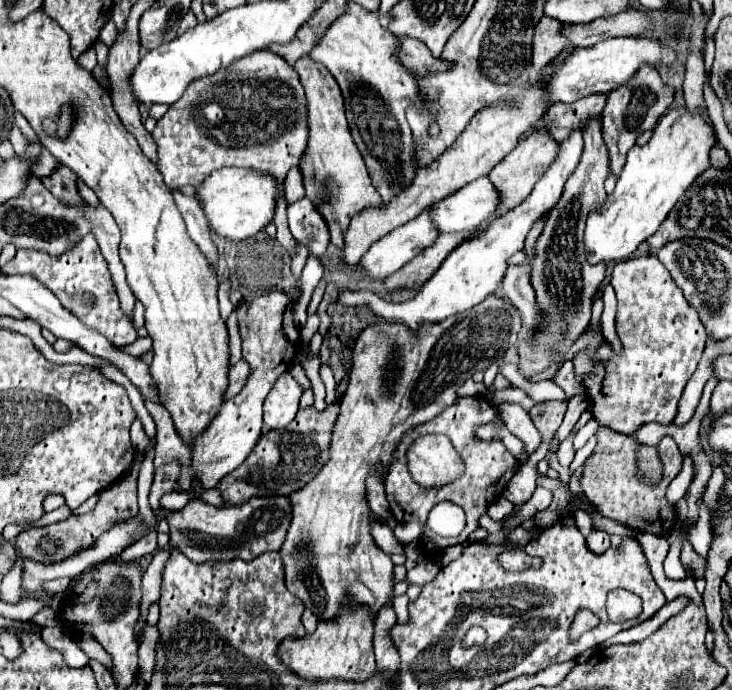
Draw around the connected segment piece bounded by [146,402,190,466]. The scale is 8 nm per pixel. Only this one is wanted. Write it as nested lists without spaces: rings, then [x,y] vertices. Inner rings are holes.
[[[146,402],[146,406],[158,428],[154,466],[160,466],[172,460],[176,460],[178,464],[186,462],[186,458],[190,458],[190,448],[186,446],[186,442],[182,442],[178,430],[174,428],[170,412],[164,406],[154,406],[154,402]]]

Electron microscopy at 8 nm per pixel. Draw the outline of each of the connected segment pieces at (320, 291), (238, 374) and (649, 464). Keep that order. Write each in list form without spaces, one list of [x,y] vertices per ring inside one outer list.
[[[323,279],[317,285],[312,295],[311,301],[308,305],[308,309],[307,309],[308,316],[314,314],[317,311],[318,306],[320,302],[322,301],[323,295],[325,293],[326,286],[327,286],[327,283]]]
[[[244,362],[234,364],[228,372],[228,390],[224,392],[224,400],[234,398],[242,390],[242,386],[246,384],[246,378],[248,378],[248,366]]]
[[[638,446],[638,468],[642,478],[650,484],[654,484],[660,478],[660,460],[658,460],[658,450],[650,446]]]

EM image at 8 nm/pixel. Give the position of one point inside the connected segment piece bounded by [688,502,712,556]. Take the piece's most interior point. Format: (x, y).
(700, 534)

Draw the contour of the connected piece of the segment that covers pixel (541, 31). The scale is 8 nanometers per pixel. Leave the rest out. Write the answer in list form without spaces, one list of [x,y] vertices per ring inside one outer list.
[[[542,16],[538,24],[534,26],[534,38],[532,38],[532,72],[540,72],[542,66],[546,66],[560,50],[564,48],[566,42],[562,42],[558,28],[562,22],[554,22],[552,18]]]

